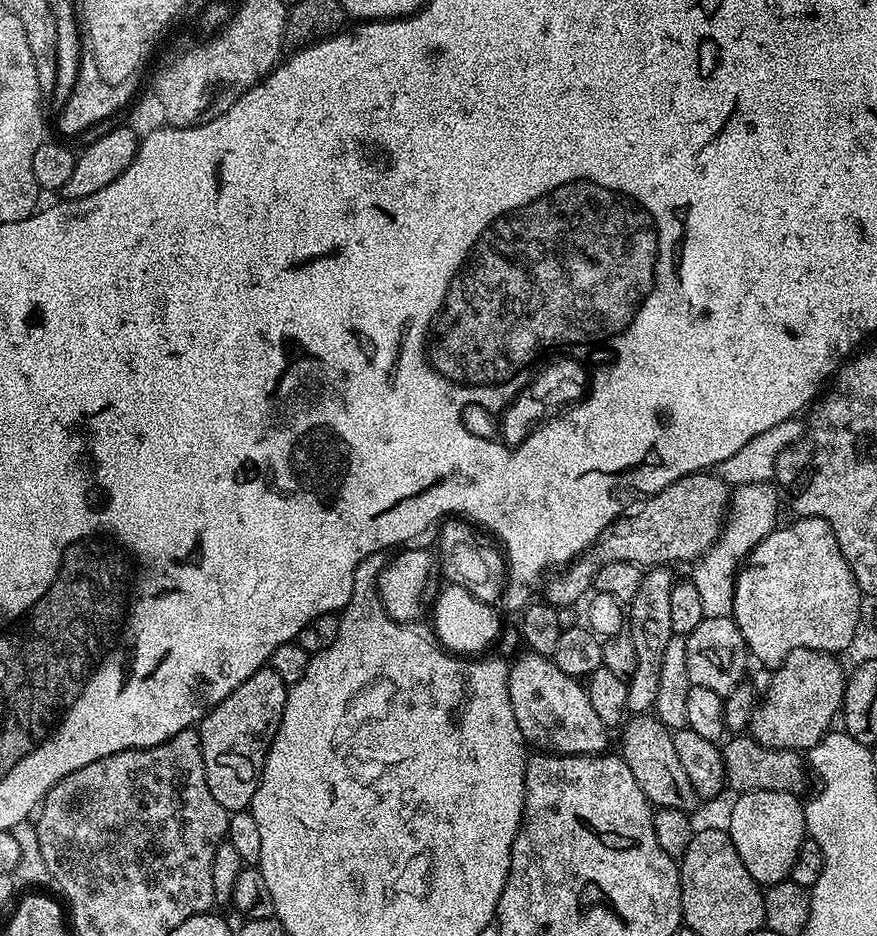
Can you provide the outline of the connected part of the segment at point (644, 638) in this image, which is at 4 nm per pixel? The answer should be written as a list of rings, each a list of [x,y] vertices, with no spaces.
[[[652,566],[641,575],[640,588],[626,608],[626,632],[634,642],[636,665],[627,677],[628,712],[648,714],[656,707],[658,698],[658,674],[662,666],[662,654],[666,654],[666,642],[674,634],[670,626],[670,590],[674,583],[673,569],[668,566]]]

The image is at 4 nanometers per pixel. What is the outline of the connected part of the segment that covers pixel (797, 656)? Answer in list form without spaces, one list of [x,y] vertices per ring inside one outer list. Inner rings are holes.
[[[809,648],[794,650],[785,658],[773,671],[776,673],[768,684],[768,693],[752,714],[750,732],[757,744],[781,750],[807,750],[826,735],[844,703],[846,668],[836,660],[839,659],[833,653]]]

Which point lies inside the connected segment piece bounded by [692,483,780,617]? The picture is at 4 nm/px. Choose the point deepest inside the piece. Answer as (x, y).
(753, 507)

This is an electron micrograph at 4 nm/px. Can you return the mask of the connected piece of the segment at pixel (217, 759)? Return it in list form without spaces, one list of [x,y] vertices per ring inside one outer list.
[[[262,667],[250,674],[250,678],[246,678],[238,690],[215,704],[198,725],[206,784],[210,786],[210,794],[214,794],[214,798],[218,798],[218,802],[230,814],[243,812],[252,803],[268,748],[282,722],[288,690],[289,685],[274,674],[272,667]]]

